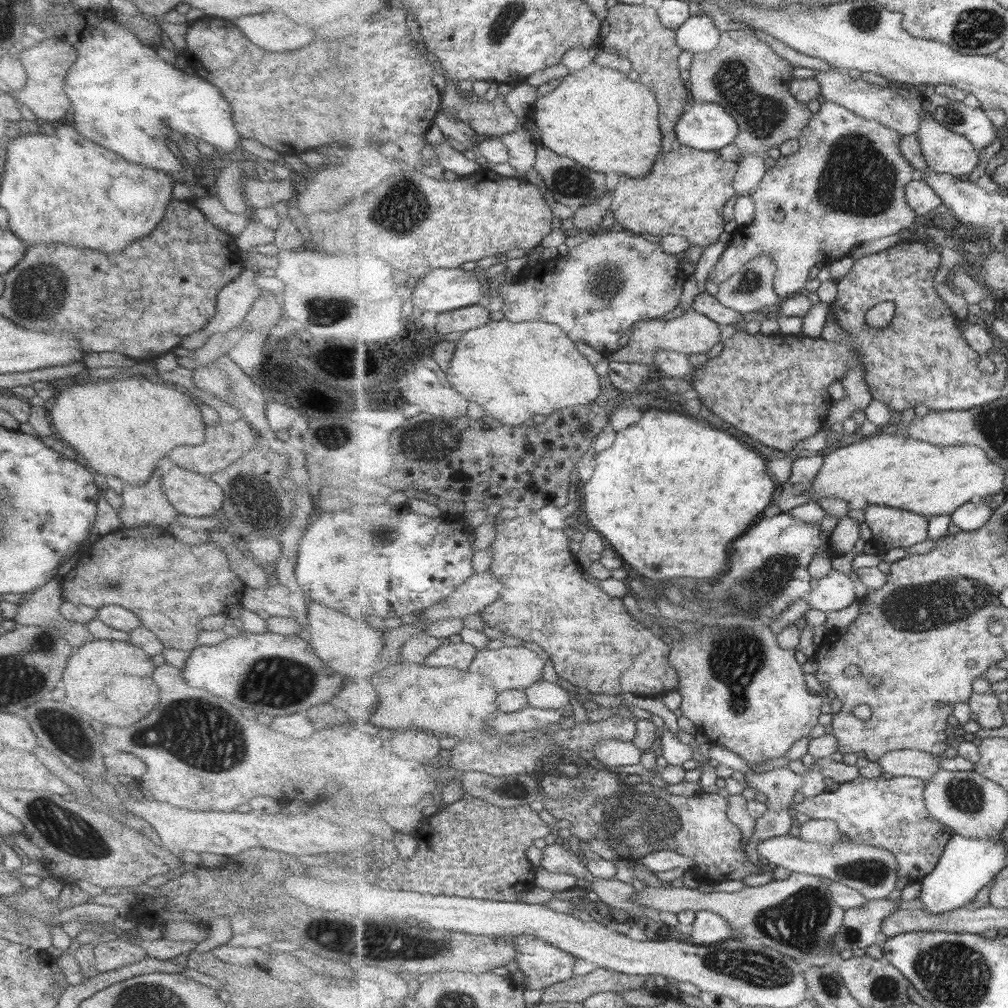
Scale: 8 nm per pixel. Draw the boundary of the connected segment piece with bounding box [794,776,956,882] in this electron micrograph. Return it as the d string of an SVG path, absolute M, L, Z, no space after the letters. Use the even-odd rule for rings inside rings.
M859 776L855 780L826 790L819 796L804 798L802 802L794 805L794 812L806 814L810 819L835 821L845 839L853 843L887 849L897 859L899 878L921 882L935 870L947 844L956 835L950 826L935 818L926 807L927 785L928 781L910 776L893 777L889 780L881 776L873 779Z

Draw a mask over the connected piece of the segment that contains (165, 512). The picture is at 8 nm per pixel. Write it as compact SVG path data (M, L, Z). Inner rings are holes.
M157 467L143 484L123 485L120 495L122 505L121 510L118 512L123 527L157 526L167 530L168 526L175 521L178 512L169 504L162 493L161 479L162 471Z

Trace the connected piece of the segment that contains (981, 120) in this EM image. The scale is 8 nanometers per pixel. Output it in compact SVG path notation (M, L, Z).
M951 100L938 108L935 119L948 130L965 136L977 151L987 148L997 138L994 123L981 107L969 108L961 101Z

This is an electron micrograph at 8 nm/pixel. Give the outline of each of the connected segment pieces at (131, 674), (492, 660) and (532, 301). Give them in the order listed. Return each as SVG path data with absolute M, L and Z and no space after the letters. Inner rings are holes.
M93 639L74 648L63 669L60 686L65 690L65 698L81 716L91 716L89 724L101 722L105 726L129 726L143 716L147 716L159 702L159 689L153 683L152 674L156 669L151 657L134 644L120 640Z
M516 643L511 646L505 645L500 649L481 649L472 662L470 671L482 674L484 677L493 680L495 690L501 694L507 690L525 690L531 684L542 680L545 666L547 666L547 662L537 652Z
M622 230L586 235L584 242L570 248L567 255L539 261L533 267L525 266L516 275L500 277L494 286L495 293L503 297L502 313L505 319L559 325L573 342L585 342L608 357L620 349L621 336L636 322L661 318L679 306L687 277L688 274L681 269L681 259L668 253L661 242Z

